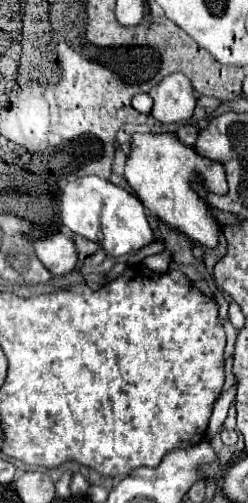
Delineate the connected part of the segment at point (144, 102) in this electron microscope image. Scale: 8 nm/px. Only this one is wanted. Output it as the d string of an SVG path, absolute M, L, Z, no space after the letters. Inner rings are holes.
M138 94L132 98L132 108L136 108L142 114L150 114L152 110L152 98L148 94Z

